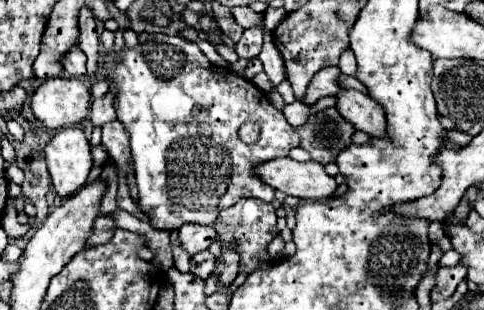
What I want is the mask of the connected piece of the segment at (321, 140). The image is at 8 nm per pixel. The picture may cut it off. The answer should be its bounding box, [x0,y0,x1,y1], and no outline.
[296,108,354,164]

